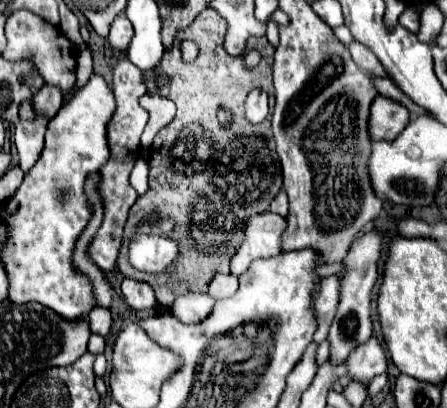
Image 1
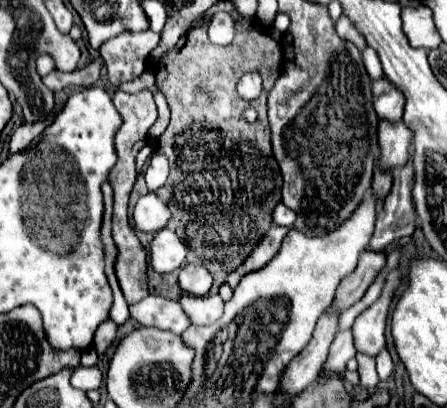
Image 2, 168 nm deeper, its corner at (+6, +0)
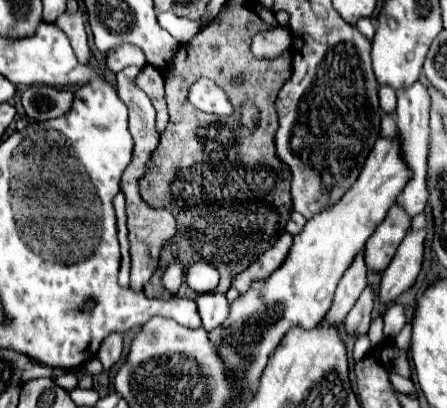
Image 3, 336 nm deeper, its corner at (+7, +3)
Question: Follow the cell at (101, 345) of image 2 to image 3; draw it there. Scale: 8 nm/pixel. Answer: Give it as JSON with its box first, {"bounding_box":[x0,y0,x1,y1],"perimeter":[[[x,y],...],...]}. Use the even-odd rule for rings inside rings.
{"bounding_box":[96,335,122,371],"perimeter":[[[110,335],[102,343],[102,347],[100,347],[100,351],[98,351],[96,357],[102,361],[104,369],[110,371],[120,361],[120,357],[122,357],[122,337],[120,335]]]}

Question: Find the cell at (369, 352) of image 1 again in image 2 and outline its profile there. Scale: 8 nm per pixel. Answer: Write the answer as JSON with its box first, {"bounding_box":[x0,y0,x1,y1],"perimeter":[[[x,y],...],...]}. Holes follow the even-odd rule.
{"bounding_box":[351,270,401,356],"perimeter":[[[391,270],[387,274],[387,282],[381,292],[381,298],[355,318],[351,332],[355,338],[357,352],[363,352],[367,356],[377,356],[383,350],[383,346],[385,346],[385,320],[387,320],[389,304],[391,304],[391,298],[393,298],[393,292],[395,292],[399,280],[401,280],[401,272]]]}

